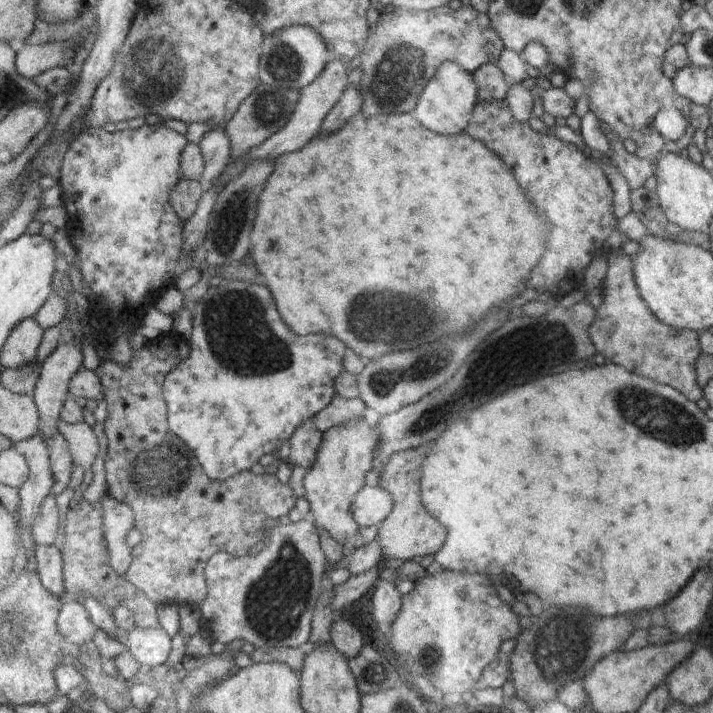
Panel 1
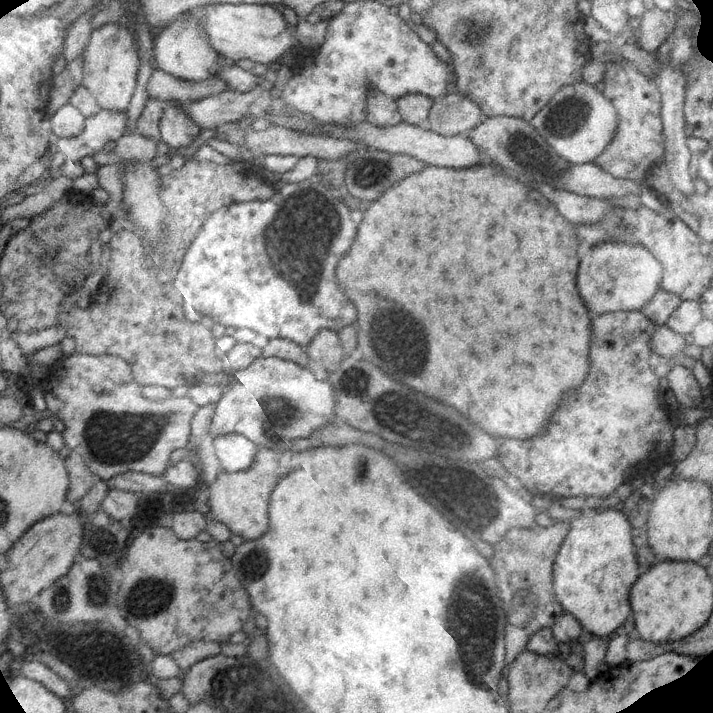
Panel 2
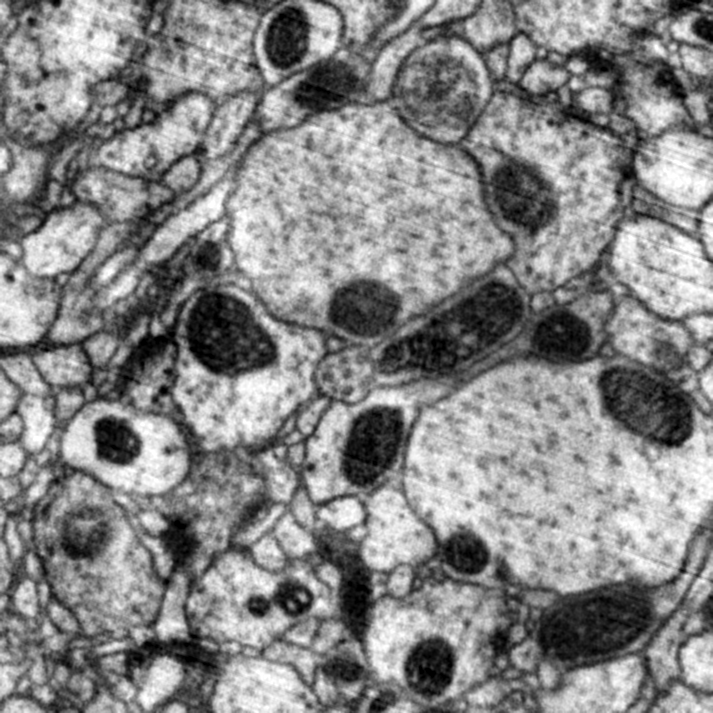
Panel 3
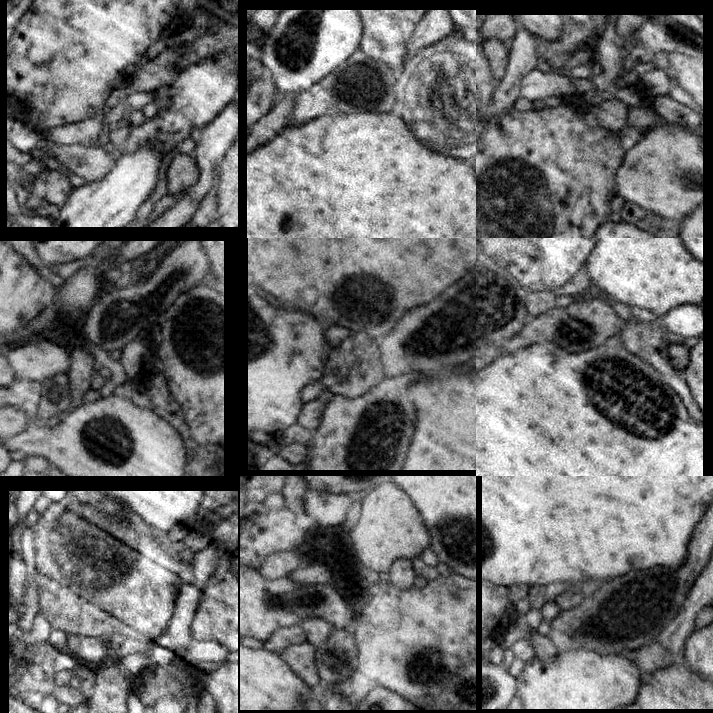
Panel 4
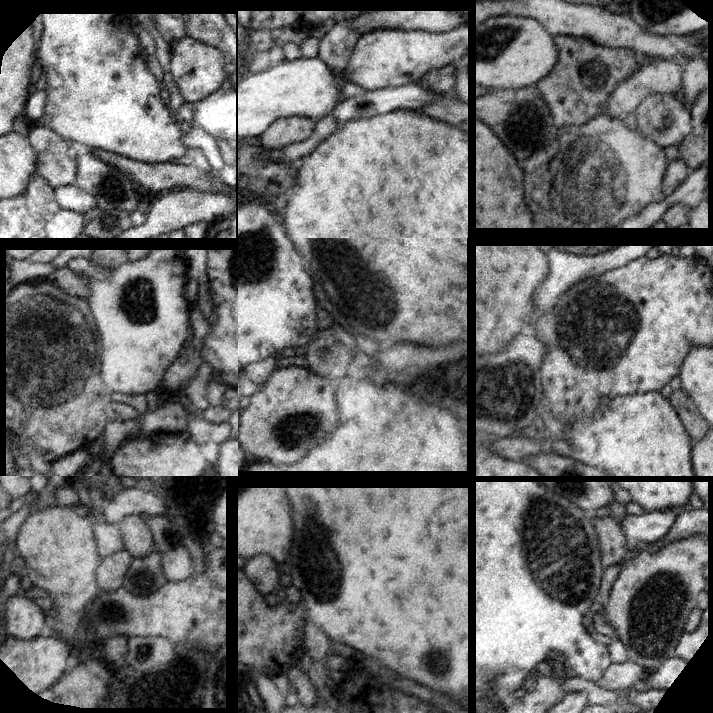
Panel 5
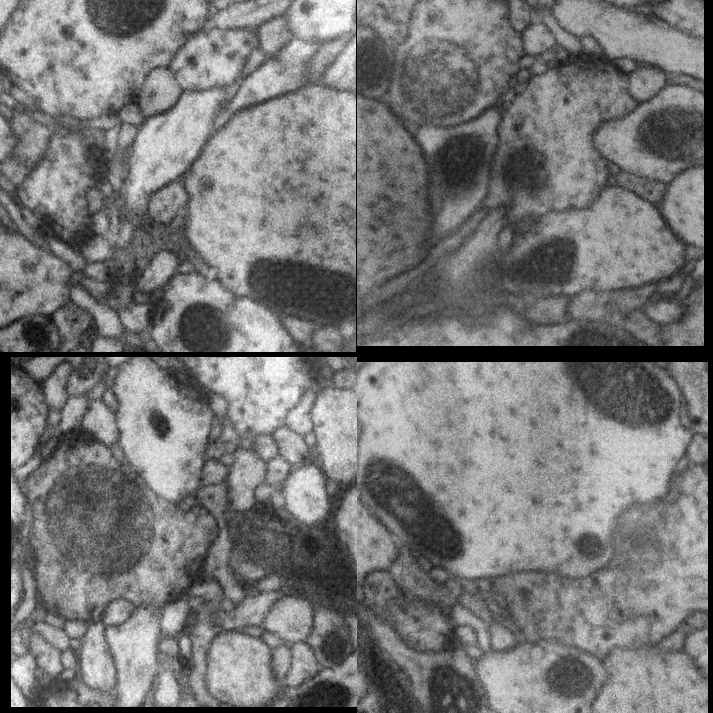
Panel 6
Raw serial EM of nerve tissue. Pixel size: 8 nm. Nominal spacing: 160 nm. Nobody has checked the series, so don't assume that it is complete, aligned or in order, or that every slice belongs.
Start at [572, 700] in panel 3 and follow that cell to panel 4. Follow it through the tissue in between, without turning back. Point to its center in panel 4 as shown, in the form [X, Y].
[579, 690]

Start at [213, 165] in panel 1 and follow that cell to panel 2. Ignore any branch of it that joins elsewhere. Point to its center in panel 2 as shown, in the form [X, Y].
[454, 114]

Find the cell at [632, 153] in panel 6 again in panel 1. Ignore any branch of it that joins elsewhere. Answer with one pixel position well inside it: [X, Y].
[689, 194]

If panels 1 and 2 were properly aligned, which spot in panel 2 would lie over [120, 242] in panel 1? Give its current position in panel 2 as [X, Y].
[314, 90]

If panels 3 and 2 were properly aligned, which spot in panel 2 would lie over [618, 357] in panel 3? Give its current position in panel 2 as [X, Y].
[497, 567]

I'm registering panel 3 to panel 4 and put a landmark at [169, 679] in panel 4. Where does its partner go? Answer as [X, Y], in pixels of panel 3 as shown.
[161, 664]

